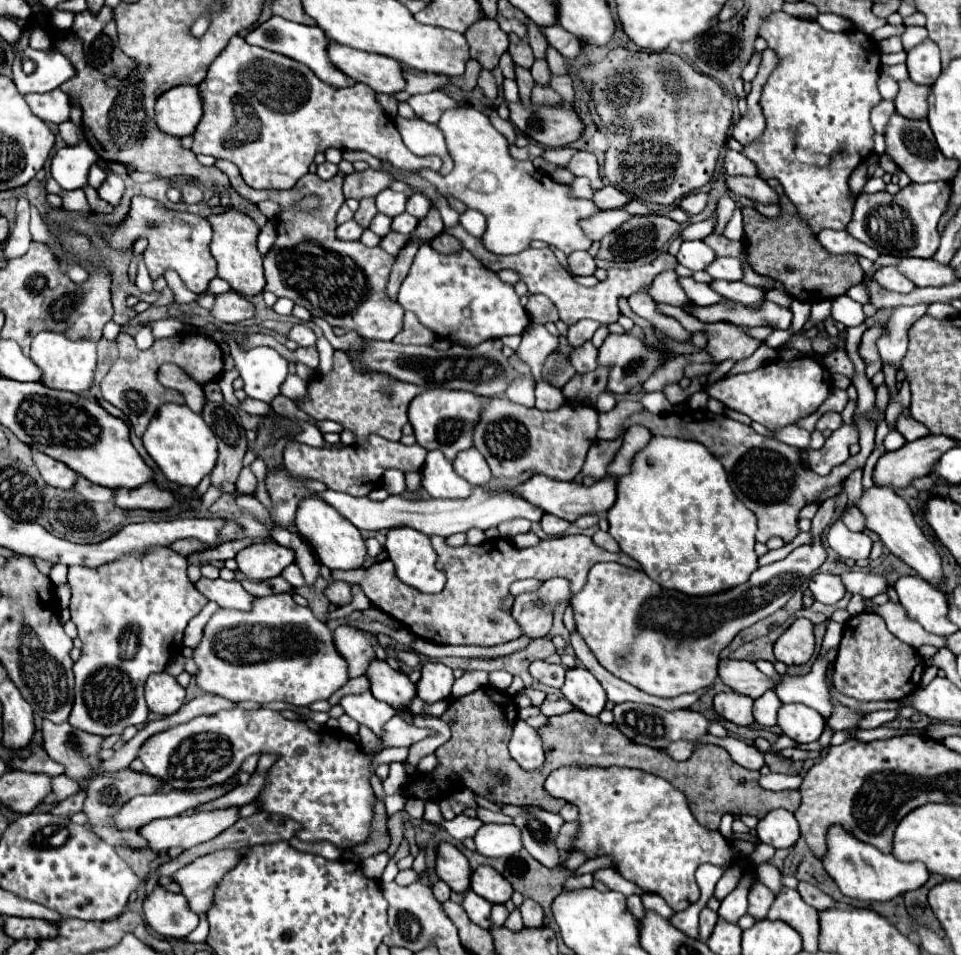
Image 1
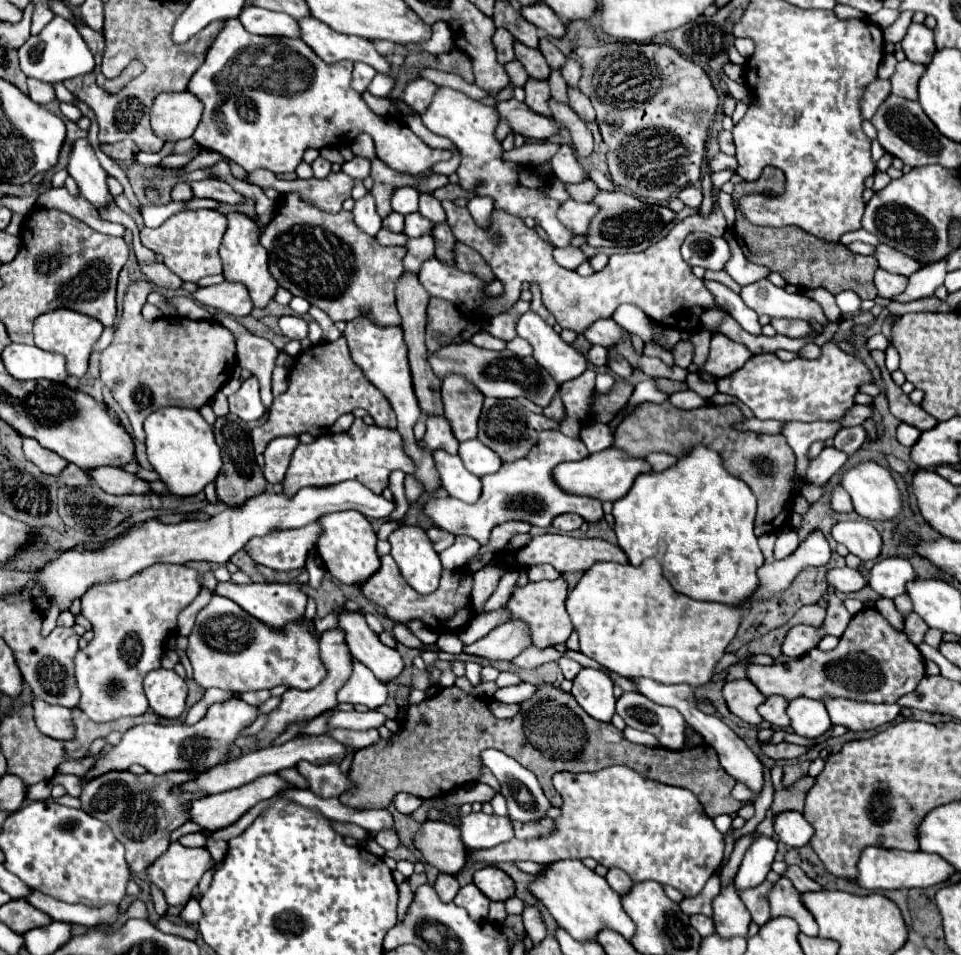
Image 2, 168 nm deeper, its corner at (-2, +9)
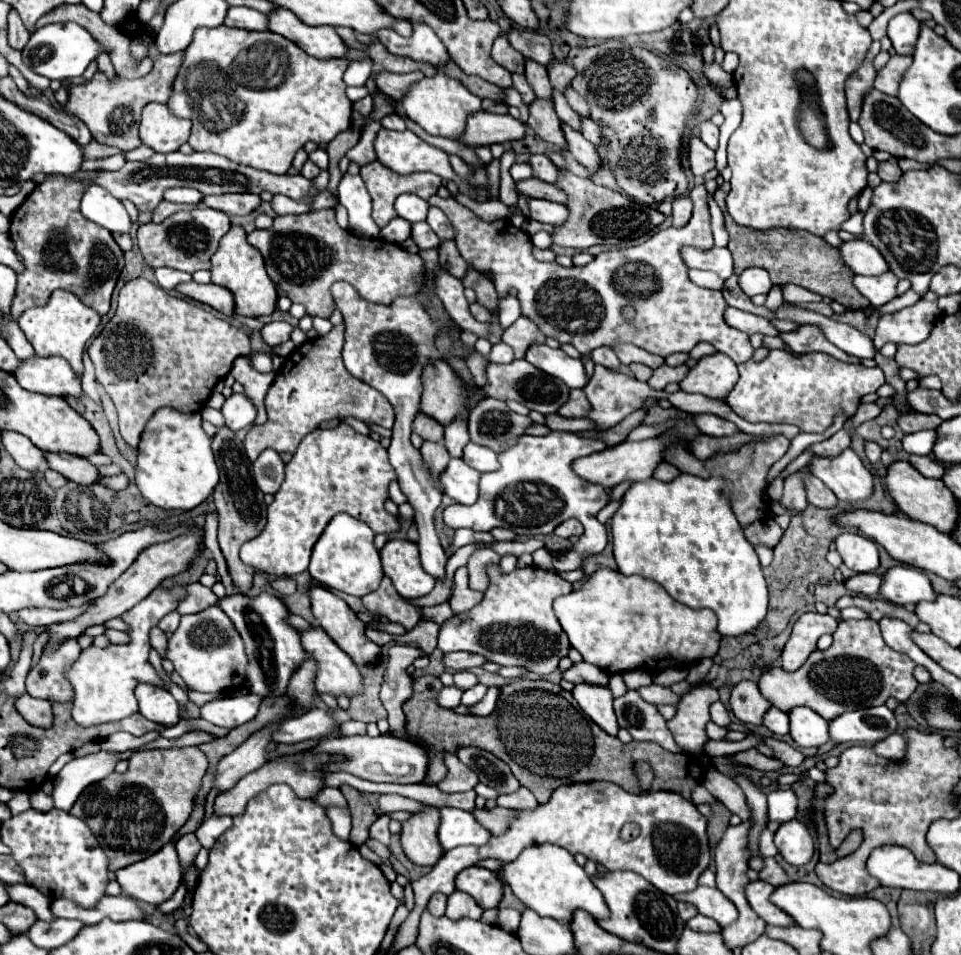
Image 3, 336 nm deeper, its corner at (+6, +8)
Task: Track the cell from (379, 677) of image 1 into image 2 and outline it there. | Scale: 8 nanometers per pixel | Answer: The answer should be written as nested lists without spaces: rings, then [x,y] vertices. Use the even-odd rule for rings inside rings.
[[[339,612],[339,626],[345,630],[351,654],[365,664],[381,682],[389,682],[403,672],[403,660],[397,650],[385,646],[379,636],[367,626],[365,616],[359,612]]]

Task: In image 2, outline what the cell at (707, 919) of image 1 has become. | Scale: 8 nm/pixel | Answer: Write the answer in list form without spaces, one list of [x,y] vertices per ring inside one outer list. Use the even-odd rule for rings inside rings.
[[[711,876],[705,884],[705,888],[701,890],[701,894],[697,894],[695,898],[685,898],[679,902],[681,912],[685,914],[705,914],[711,916],[711,902],[713,898],[719,894],[719,876]]]

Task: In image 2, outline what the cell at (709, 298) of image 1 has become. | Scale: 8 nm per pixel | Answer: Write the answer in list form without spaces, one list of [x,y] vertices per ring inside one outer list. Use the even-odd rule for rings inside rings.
[[[703,280],[703,284],[705,284],[705,288],[709,292],[713,292],[717,306],[721,306],[725,312],[729,312],[749,334],[755,334],[755,336],[761,334],[761,326],[757,322],[757,314],[741,300],[739,294],[735,294],[725,284],[715,282],[715,280]]]

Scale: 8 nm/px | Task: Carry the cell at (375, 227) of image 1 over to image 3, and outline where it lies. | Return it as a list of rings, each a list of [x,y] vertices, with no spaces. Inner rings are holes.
[[[395,217],[393,221],[389,221],[389,225],[385,225],[381,229],[381,237],[389,243],[395,243],[395,245],[401,245],[405,239],[411,237],[411,223],[401,219],[401,217]]]

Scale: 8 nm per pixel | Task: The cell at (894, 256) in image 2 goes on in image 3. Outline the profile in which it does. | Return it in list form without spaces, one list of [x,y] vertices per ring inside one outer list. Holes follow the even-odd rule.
[[[845,241],[839,247],[843,263],[857,275],[881,275],[887,273],[889,265],[881,257],[881,253],[869,241]]]

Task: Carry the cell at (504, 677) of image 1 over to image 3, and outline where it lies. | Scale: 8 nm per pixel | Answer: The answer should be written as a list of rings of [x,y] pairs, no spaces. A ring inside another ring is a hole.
[[[457,671],[457,673],[453,673],[453,685],[465,691],[465,689],[471,689],[473,685],[477,685],[477,677],[469,671]]]

